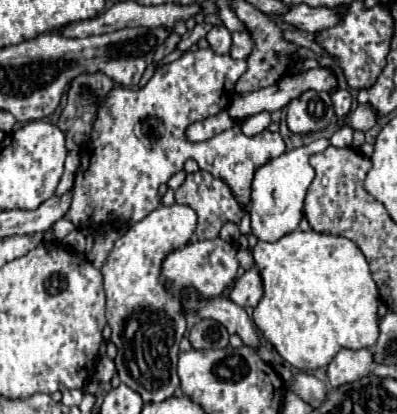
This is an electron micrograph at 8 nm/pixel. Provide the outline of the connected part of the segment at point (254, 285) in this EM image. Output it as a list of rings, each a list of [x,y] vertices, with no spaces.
[[[251,268],[243,276],[239,276],[233,282],[233,286],[229,288],[229,298],[243,308],[247,308],[247,306],[255,308],[261,296],[263,296],[263,286],[259,282],[259,270],[255,270],[255,268]]]

